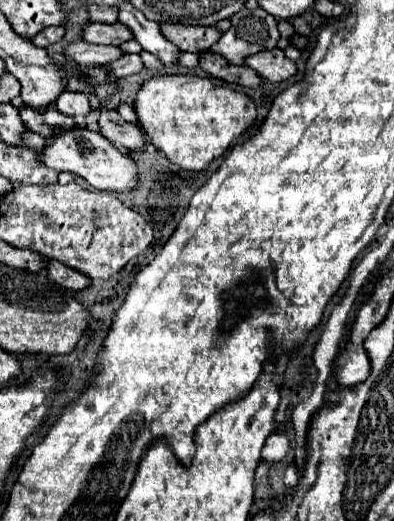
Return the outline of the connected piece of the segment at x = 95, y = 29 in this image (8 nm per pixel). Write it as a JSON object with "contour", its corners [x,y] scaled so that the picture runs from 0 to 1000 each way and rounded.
{"contour":[[[310,42],[289,46],[223,46],[213,54],[213,77],[234,84],[279,84],[279,88],[305,88],[310,81],[335,77],[335,58],[315,50]]]}

